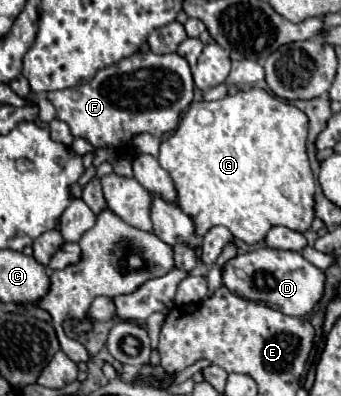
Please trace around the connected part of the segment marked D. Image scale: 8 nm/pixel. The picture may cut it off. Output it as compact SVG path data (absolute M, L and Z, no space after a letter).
M270 247L254 249L230 259L222 269L222 281L238 297L266 303L268 307L278 309L290 317L308 315L324 291L324 271L308 263L296 251L280 251Z

